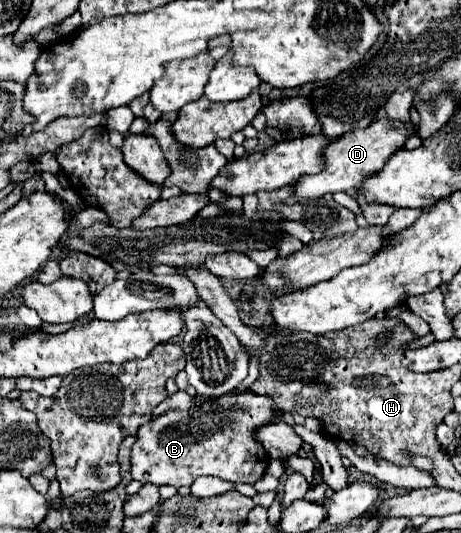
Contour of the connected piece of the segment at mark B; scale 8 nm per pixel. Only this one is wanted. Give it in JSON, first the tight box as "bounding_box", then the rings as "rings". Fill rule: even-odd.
{"bounding_box":[131,391,279,487],"rings":[[[231,391],[217,399],[207,399],[201,403],[201,407],[177,411],[171,409],[157,417],[155,421],[145,423],[139,433],[137,441],[131,451],[131,475],[133,479],[141,483],[153,483],[153,485],[173,485],[183,487],[191,485],[201,475],[219,477],[231,483],[255,483],[269,467],[269,457],[261,445],[261,441],[255,437],[255,429],[261,429],[263,425],[277,421],[279,409],[273,405],[273,399],[267,395],[257,395],[253,391]]]}

